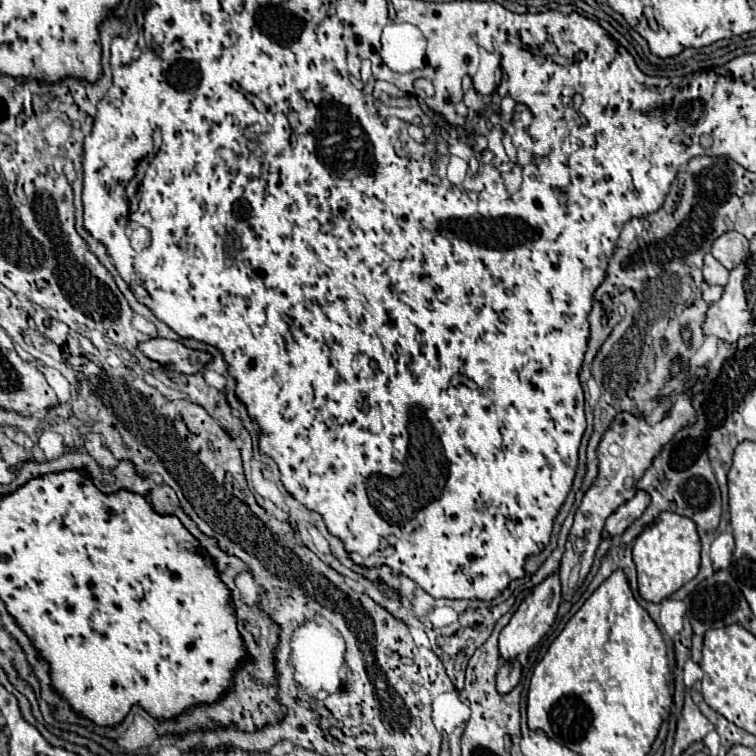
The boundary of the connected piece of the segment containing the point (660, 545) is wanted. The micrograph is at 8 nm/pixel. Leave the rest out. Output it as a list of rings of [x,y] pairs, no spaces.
[[[662,512],[658,520],[646,526],[646,530],[636,538],[632,556],[638,572],[640,596],[648,602],[662,602],[698,574],[700,538],[696,532],[696,524],[686,516],[674,512]]]

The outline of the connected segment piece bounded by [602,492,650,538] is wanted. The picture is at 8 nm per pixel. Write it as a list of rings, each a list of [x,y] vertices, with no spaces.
[[[638,492],[632,500],[628,500],[624,506],[620,506],[608,520],[602,532],[602,538],[614,538],[626,532],[626,528],[642,516],[646,506],[650,504],[650,496],[646,492]]]

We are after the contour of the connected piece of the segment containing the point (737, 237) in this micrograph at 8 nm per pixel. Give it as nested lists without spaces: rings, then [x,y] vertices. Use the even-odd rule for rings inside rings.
[[[726,232],[714,242],[712,254],[724,268],[732,270],[744,262],[748,254],[748,240],[740,232]]]

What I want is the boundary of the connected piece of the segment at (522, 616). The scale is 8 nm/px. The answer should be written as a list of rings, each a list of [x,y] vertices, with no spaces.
[[[552,574],[552,576],[548,576],[542,584],[538,584],[524,598],[524,602],[518,606],[518,610],[510,618],[510,622],[502,628],[502,632],[500,632],[500,644],[498,644],[500,658],[504,658],[508,662],[514,662],[514,660],[520,658],[522,652],[524,654],[532,652],[536,648],[536,644],[546,636],[546,632],[550,630],[550,626],[554,624],[560,602],[562,602],[562,598],[560,598],[560,578],[558,578],[558,574]]]

